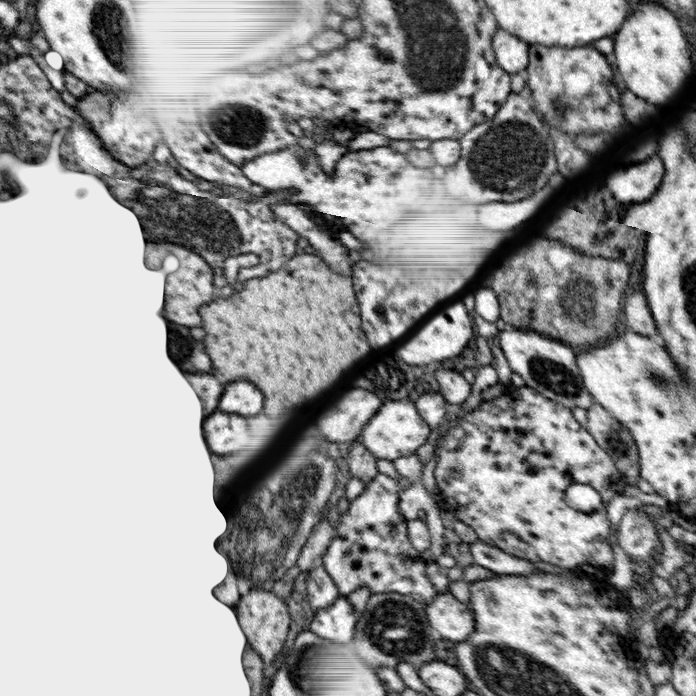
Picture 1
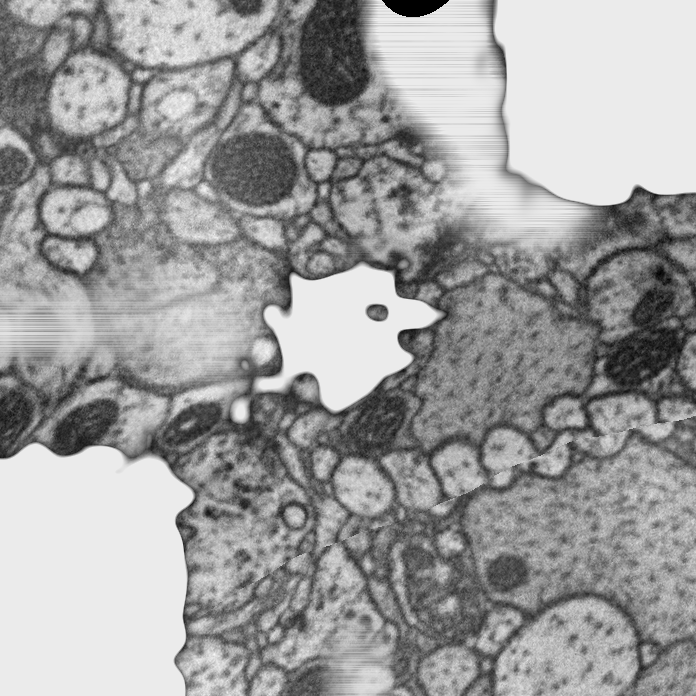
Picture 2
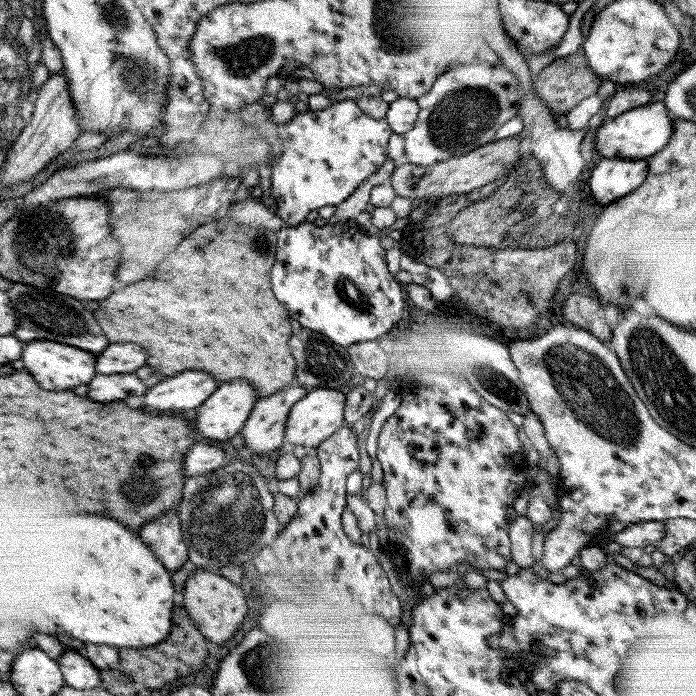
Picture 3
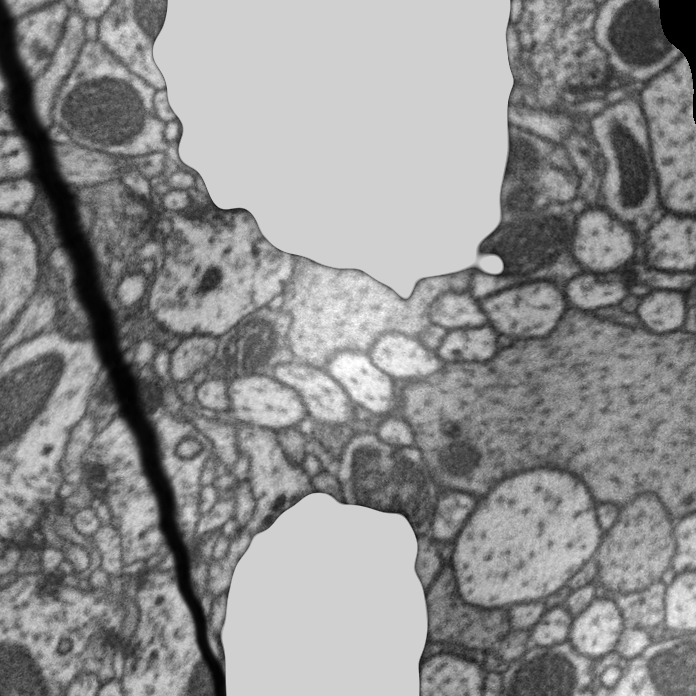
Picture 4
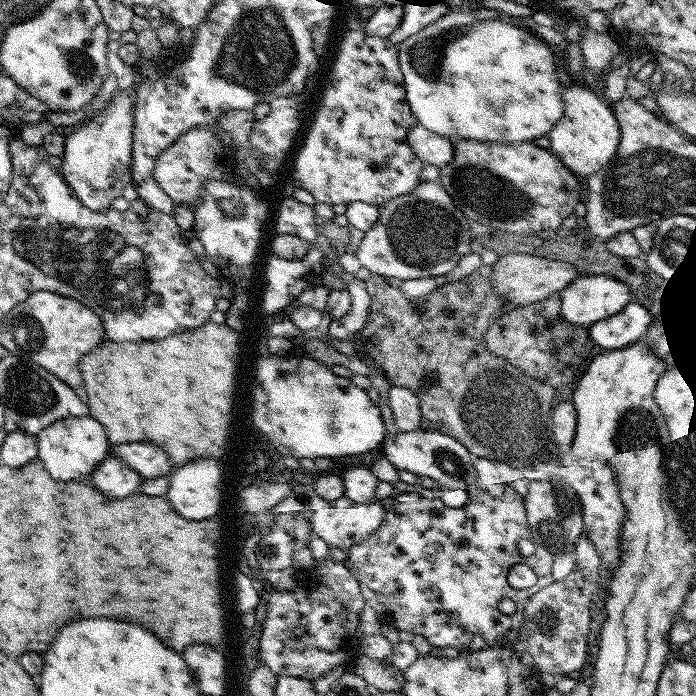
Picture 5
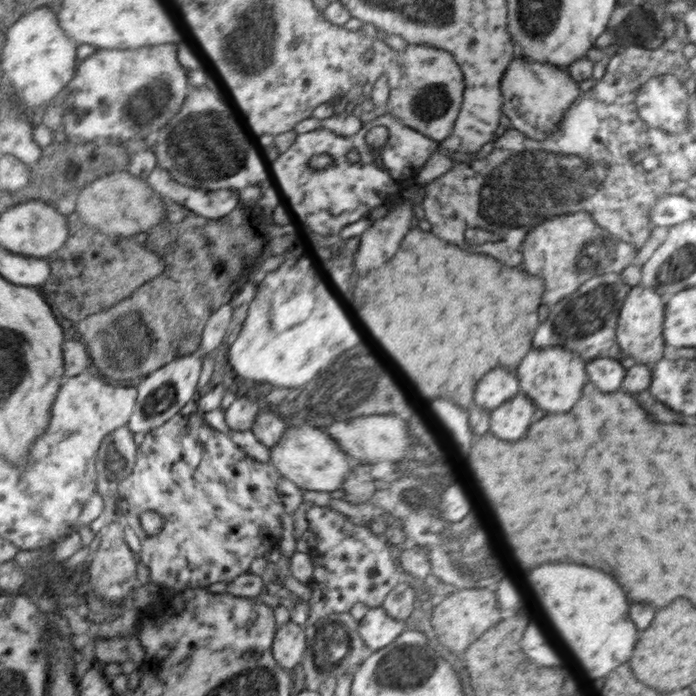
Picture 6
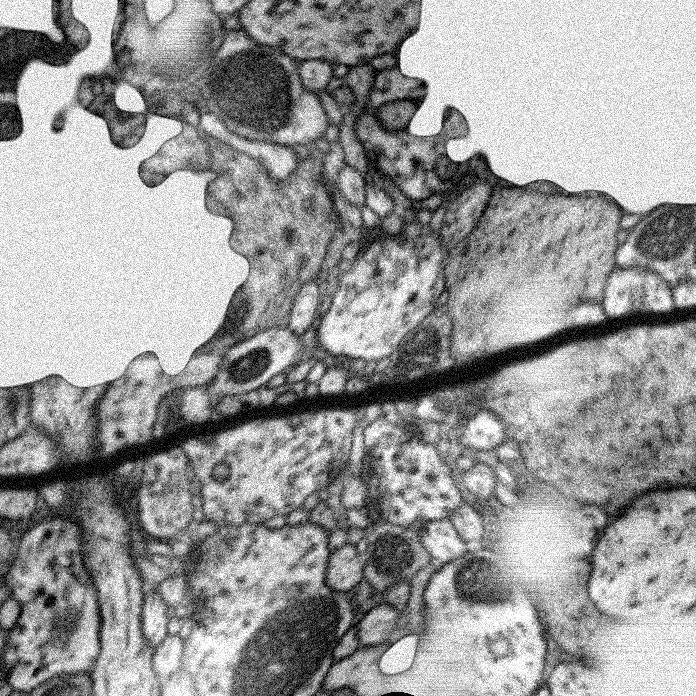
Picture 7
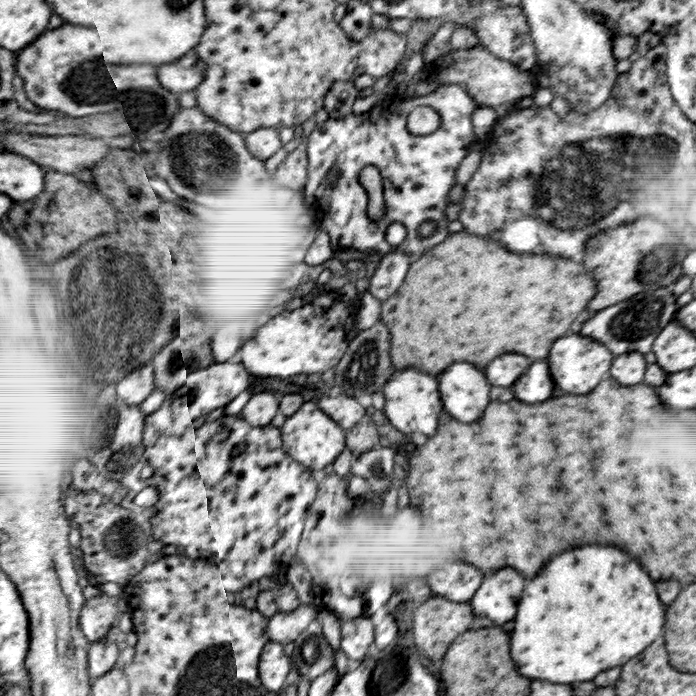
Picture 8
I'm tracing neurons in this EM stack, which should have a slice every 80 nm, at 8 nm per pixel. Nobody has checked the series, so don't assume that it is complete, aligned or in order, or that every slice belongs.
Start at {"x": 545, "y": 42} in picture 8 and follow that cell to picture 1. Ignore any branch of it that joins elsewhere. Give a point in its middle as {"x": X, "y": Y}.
{"x": 124, "y": 128}

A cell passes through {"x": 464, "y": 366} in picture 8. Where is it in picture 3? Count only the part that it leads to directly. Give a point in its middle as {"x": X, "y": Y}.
{"x": 187, "y": 390}

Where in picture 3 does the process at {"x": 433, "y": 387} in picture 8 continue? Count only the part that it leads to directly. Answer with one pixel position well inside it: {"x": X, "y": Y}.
{"x": 222, "y": 416}

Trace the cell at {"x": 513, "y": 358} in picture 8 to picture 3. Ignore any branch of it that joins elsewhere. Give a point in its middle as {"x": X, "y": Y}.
{"x": 122, "y": 358}

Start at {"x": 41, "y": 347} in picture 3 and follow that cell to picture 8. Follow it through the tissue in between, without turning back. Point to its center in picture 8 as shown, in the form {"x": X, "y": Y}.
{"x": 579, "y": 364}

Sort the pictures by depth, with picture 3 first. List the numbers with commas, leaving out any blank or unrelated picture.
3, 4, 2, 1, 6, 7, 5, 8

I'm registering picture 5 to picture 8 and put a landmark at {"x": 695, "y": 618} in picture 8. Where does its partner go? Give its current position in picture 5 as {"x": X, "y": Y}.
{"x": 5, "y": 687}

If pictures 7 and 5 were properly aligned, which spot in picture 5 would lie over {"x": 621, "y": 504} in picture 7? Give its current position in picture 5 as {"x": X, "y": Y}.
{"x": 165, "y": 636}

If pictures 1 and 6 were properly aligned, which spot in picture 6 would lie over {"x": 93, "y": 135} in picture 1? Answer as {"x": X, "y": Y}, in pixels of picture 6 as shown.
{"x": 575, "y": 118}

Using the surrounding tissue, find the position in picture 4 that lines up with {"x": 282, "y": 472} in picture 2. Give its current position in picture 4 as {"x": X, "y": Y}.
{"x": 165, "y": 414}

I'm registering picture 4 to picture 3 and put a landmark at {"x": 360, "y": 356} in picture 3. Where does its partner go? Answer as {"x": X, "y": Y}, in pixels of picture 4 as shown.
{"x": 205, "y": 350}

